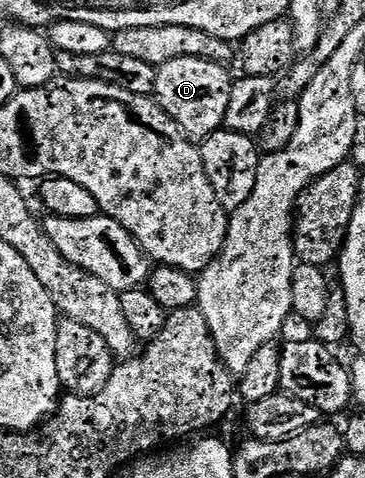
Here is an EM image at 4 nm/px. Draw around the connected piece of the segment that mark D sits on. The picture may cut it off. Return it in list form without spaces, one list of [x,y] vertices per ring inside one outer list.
[[[177,57],[158,64],[155,73],[154,98],[159,98],[163,111],[191,139],[202,141],[224,126],[229,107],[233,76],[222,63],[199,57]]]

